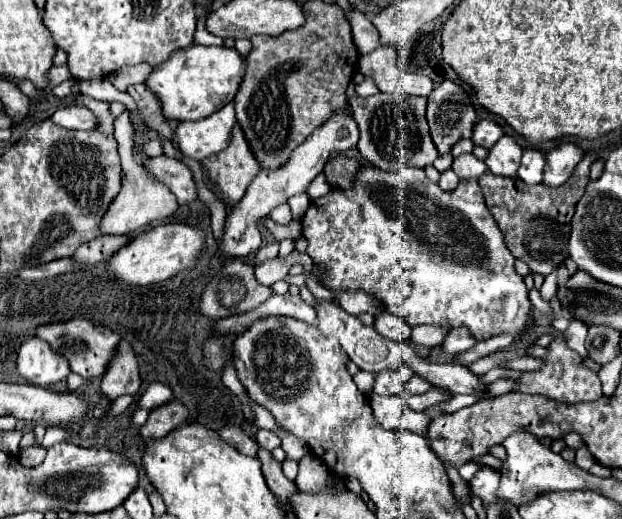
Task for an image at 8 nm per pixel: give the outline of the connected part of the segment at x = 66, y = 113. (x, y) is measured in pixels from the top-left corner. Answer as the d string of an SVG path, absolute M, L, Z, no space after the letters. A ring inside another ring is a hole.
M68 106L60 108L52 114L52 122L62 126L62 128L72 128L72 130L94 130L96 118L88 108L78 108L78 106Z

